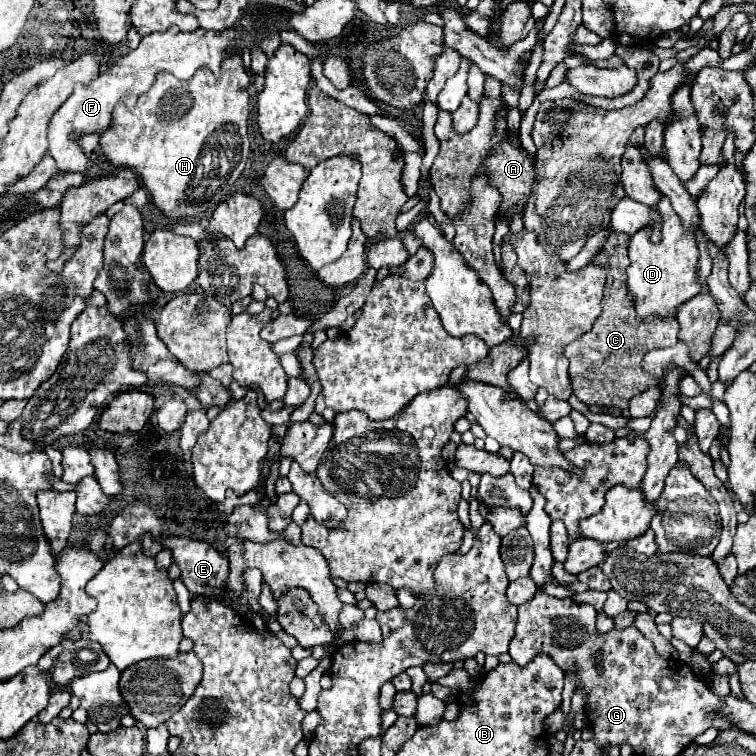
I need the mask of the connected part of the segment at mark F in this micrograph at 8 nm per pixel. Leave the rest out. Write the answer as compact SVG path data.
M170 28L166 32L152 32L144 36L138 44L138 48L130 50L126 56L122 56L116 64L112 64L108 70L100 72L98 78L94 78L88 86L78 84L72 92L72 96L62 104L62 108L52 116L48 124L48 152L54 156L58 168L88 174L88 170L96 164L96 154L86 154L80 146L82 136L86 134L102 134L112 124L112 110L120 98L124 98L128 92L144 92L144 86L140 84L152 84L156 80L156 74L160 70L166 70L174 74L176 78L188 80L194 76L196 68L210 66L212 70L220 68L222 58L238 44L238 30L228 28L226 32L208 32L208 30L194 30L194 32L180 32L178 28Z

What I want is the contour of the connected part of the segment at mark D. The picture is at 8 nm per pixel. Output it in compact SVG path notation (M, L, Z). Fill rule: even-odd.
M662 194L660 202L656 204L656 212L660 216L660 228L662 238L660 242L652 242L652 228L642 228L636 232L628 246L630 266L626 268L628 274L628 290L636 300L636 312L640 318L658 314L658 316L670 316L676 314L676 308L694 298L700 292L700 284L696 280L696 262L698 262L698 246L694 240L694 234L680 224L680 218L676 212L672 212L672 204L668 204L668 198Z

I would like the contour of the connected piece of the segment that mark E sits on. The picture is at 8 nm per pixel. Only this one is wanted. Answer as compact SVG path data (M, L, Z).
M170 536L164 540L164 546L172 550L172 556L182 570L182 582L192 594L214 598L226 594L224 578L228 578L228 558L212 544Z

